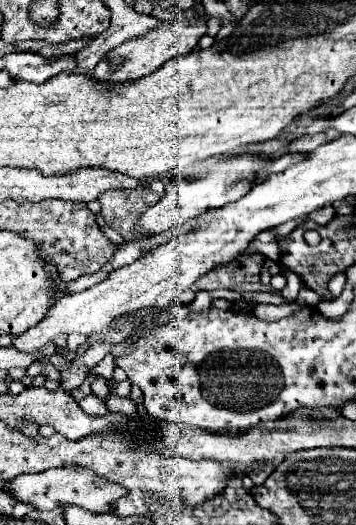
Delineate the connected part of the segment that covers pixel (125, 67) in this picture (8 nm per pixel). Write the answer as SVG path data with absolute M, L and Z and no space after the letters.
M175 19L175 21L163 21L157 29L153 29L151 33L125 41L123 45L111 49L111 53L107 53L107 57L103 57L103 61L99 61L99 65L93 71L93 79L99 83L131 83L135 79L141 79L153 71L157 71L167 59L177 57L177 55L187 55L191 53L199 39L207 33L205 27L205 19Z

